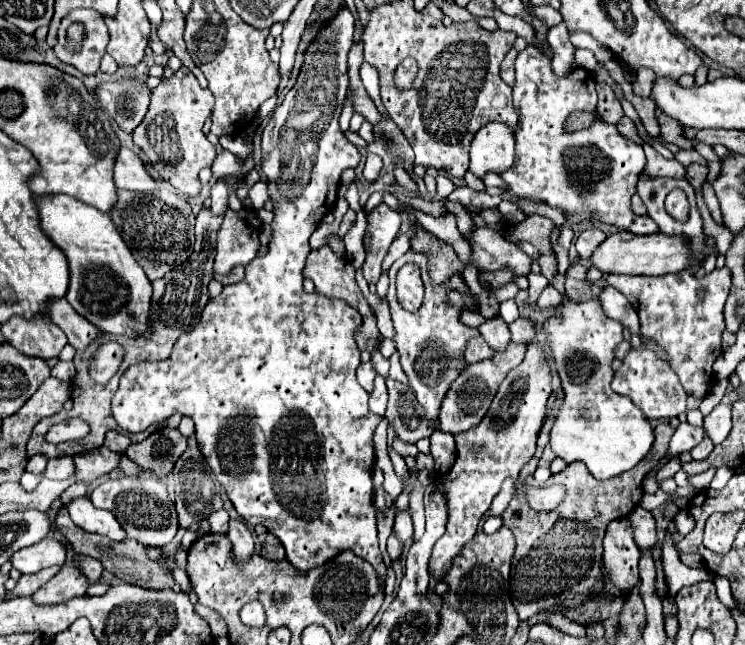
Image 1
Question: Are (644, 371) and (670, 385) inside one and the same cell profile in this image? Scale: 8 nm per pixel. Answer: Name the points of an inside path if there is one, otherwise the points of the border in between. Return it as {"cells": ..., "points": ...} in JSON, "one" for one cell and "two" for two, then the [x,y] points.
{"cells":"one","points":[[660,378]]}

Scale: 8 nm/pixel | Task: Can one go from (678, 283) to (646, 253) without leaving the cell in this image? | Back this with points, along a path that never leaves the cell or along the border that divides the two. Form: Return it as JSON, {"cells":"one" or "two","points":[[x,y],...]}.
{"cells":"two","points":[[609,275],[623,274],[630,276],[663,276],[664,274],[682,272],[683,269],[686,269],[688,266],[692,265]]}

